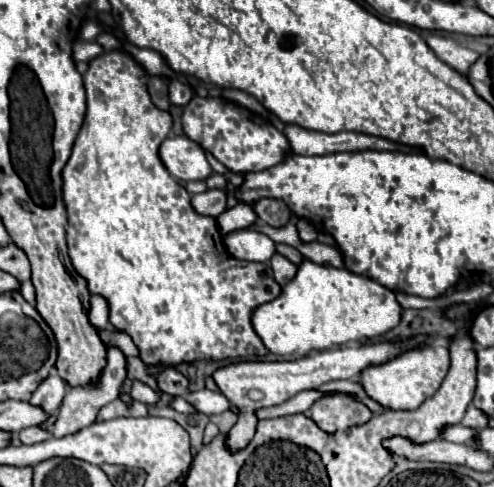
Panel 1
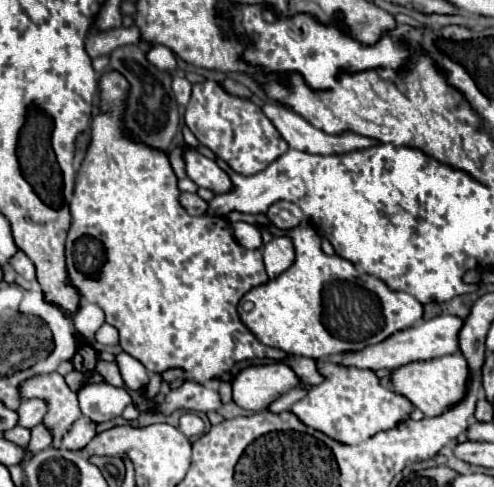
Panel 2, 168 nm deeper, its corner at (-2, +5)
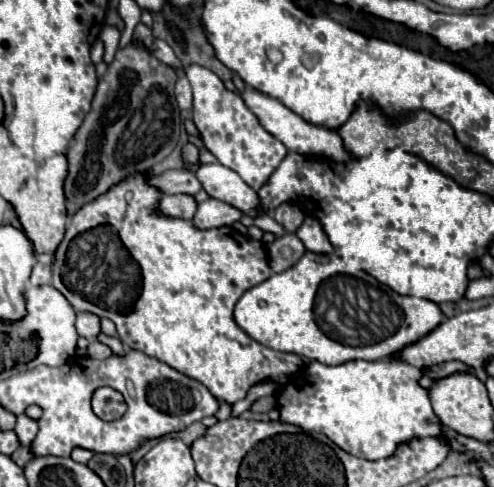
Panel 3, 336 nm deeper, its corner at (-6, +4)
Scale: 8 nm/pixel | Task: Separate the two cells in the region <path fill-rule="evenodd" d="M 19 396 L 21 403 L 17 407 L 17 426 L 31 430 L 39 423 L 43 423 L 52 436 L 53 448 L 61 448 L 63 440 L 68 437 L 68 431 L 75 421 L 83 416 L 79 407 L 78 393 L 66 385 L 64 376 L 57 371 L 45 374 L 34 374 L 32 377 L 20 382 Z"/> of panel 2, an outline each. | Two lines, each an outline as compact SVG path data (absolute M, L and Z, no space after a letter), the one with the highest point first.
M57 371L45 374L34 374L20 382L19 396L21 401L42 399L48 410L41 423L52 436L53 448L61 448L63 440L75 421L83 416L79 407L78 393L66 385L64 376Z
M42 399L21 401L17 407L17 426L31 430L42 421L48 407Z

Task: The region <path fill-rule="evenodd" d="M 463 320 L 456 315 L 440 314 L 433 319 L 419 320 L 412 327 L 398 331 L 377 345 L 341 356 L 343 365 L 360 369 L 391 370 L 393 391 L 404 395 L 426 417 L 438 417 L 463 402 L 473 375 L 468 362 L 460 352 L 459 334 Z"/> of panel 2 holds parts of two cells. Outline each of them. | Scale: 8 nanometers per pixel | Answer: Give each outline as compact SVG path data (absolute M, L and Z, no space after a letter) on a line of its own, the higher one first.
M440 314L429 321L419 320L412 327L390 335L388 339L384 339L377 345L346 353L339 359L343 365L353 365L353 367L370 369L374 372L379 369L396 370L398 367L408 366L408 364L415 362L428 362L431 359L460 352L459 334L462 326L462 318L456 317L456 315Z
M458 352L431 359L428 362L410 363L408 366L391 370L390 387L396 393L404 395L426 417L438 417L444 411L448 411L448 409L452 409L453 406L463 402L468 393L468 384L472 377L467 360L462 352Z

